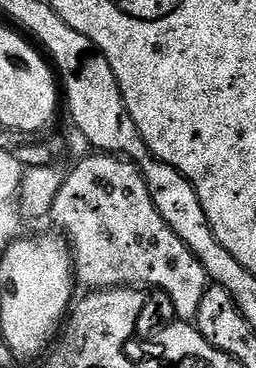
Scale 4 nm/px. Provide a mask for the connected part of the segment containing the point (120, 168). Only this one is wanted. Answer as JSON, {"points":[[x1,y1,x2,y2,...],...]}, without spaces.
{"points":[[90,153,79,158,75,167,65,172,49,218,64,236,73,254,73,269,77,282,86,289,105,289,107,287,136,287,147,289,155,287,170,298,179,320,197,320,200,301,208,286,205,267,192,254,186,239,178,236,173,226,160,213,154,204,152,193,148,193,146,178,137,163,116,155]]}

